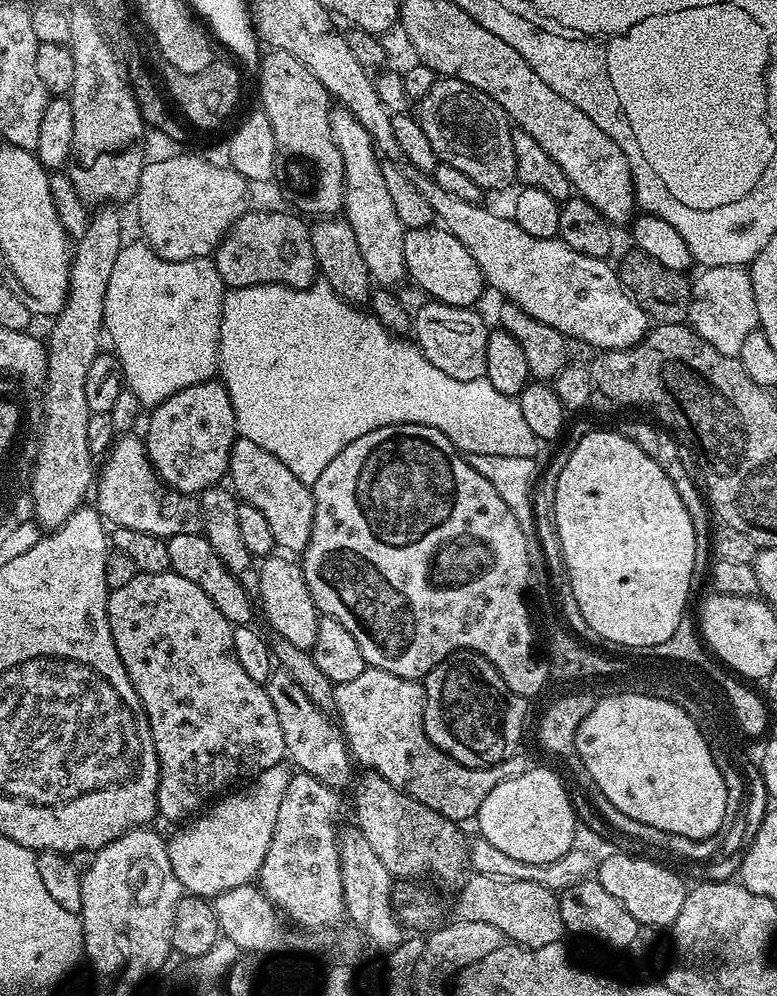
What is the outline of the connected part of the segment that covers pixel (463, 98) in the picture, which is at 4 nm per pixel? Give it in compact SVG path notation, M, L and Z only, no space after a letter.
M437 78L434 86L430 86L430 94L418 101L418 108L420 125L426 130L426 138L430 138L439 163L462 170L462 174L474 178L481 190L504 188L516 180L514 128L490 94L482 94L482 90L461 80Z

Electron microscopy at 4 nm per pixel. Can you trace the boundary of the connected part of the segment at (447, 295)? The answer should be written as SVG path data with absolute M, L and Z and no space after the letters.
M433 226L430 228L409 228L404 233L404 253L406 254L406 266L408 267L407 279L413 280L422 291L425 297L441 304L458 306L459 308L472 308L480 300L480 295L486 292L486 281L478 262L470 258L470 250L454 238L443 226Z

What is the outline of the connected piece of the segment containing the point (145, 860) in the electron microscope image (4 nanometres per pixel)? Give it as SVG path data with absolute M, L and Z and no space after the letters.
M146 826L134 828L120 835L114 842L108 843L106 847L97 849L94 865L81 875L82 906L79 914L84 921L86 932L86 954L96 958L100 970L104 970L110 978L124 974L124 978L128 980L134 976L134 972L144 976L150 966L158 966L164 954L172 954L173 951L174 916L184 889L170 863L167 839L152 830L154 829Z

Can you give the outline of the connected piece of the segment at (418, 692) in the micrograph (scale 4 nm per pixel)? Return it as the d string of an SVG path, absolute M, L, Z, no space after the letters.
M365 667L364 672L358 674L358 678L335 685L332 693L336 702L335 711L340 712L338 718L342 723L342 731L351 755L359 763L361 760L365 769L378 773L382 778L386 778L386 782L401 788L403 792L408 792L415 800L430 806L430 810L442 814L447 820L471 821L482 802L486 802L486 794L490 794L490 790L494 790L498 782L518 778L518 774L527 772L530 767L530 761L523 754L517 754L492 764L489 768L471 768L434 746L424 729L423 683L407 680L398 674L390 674L381 668Z

